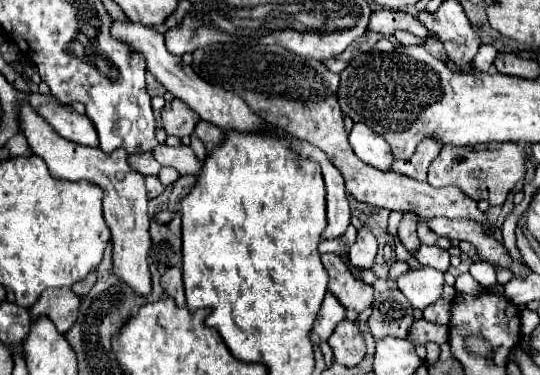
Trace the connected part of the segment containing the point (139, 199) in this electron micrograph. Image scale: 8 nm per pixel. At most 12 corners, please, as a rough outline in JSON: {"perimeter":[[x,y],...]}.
{"perimeter":[[28,102],[30,150],[62,180],[104,192],[114,274],[150,292],[144,176],[112,154],[60,138]]}

